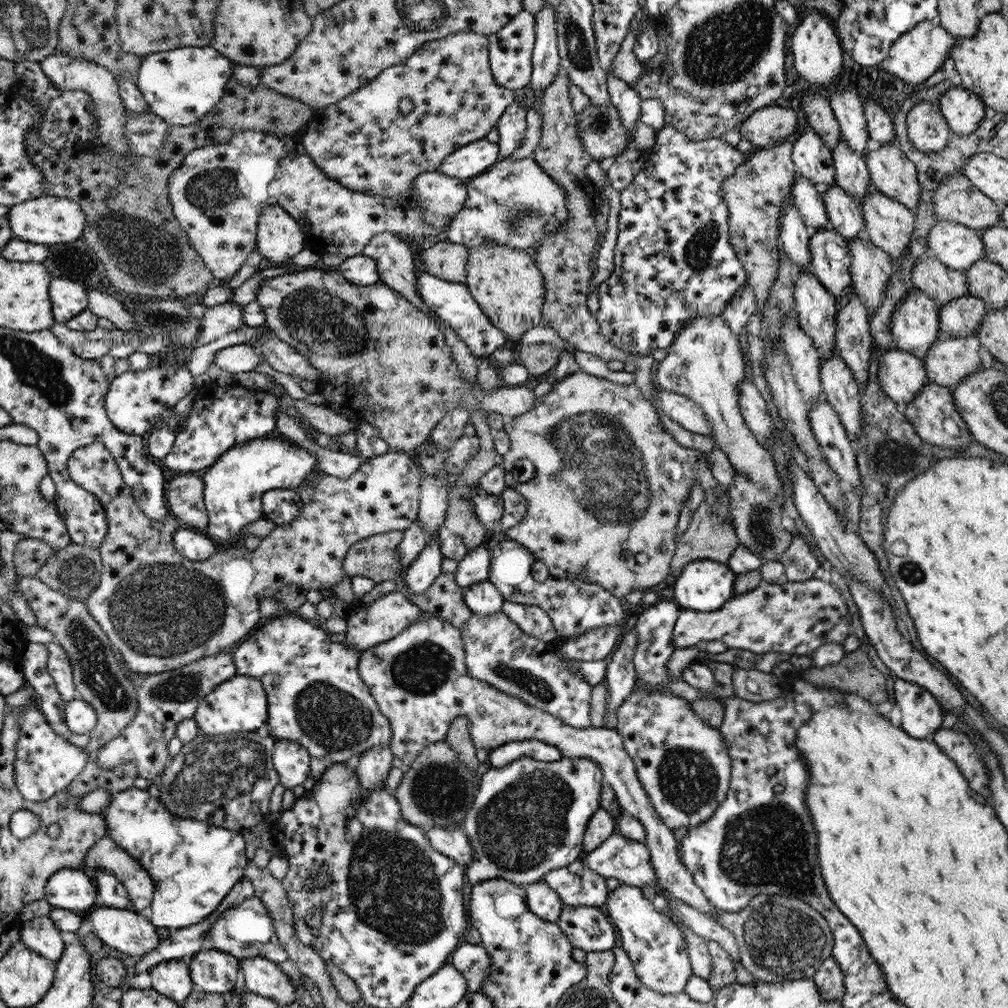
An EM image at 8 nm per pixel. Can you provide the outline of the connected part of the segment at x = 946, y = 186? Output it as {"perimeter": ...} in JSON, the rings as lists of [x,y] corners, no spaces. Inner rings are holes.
{"perimeter":[[[964,174],[948,176],[934,192],[934,210],[941,220],[963,225],[980,233],[1001,224],[1000,205],[978,190]]]}

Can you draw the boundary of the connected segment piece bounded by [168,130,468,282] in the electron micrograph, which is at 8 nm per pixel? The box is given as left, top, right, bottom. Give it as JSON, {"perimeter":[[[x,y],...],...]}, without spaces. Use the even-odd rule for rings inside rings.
{"perimeter":[[[242,131],[238,135],[234,135],[231,139],[223,143],[215,145],[208,145],[188,154],[184,158],[183,162],[176,170],[172,171],[170,178],[168,179],[168,190],[171,192],[171,206],[174,208],[174,215],[179,226],[187,233],[191,239],[191,244],[199,255],[202,257],[203,262],[211,270],[215,276],[215,281],[218,282],[219,278],[230,278],[232,274],[237,274],[238,270],[242,268],[244,260],[248,258],[248,255],[258,246],[258,221],[263,216],[264,207],[268,205],[279,204],[280,207],[287,209],[295,220],[299,222],[300,229],[303,230],[304,236],[306,236],[306,242],[311,246],[312,250],[315,250],[321,256],[324,253],[328,254],[341,254],[342,256],[353,257],[363,254],[364,247],[368,246],[372,238],[379,235],[382,232],[396,234],[408,234],[408,236],[423,236],[427,241],[432,238],[436,239],[436,236],[453,220],[453,218],[463,209],[465,200],[467,199],[467,181],[458,180],[458,178],[452,178],[452,176],[446,176],[439,170],[424,172],[414,181],[412,181],[412,187],[408,189],[408,194],[402,195],[398,199],[391,199],[390,197],[380,197],[376,195],[368,195],[368,193],[352,191],[352,189],[344,187],[340,184],[340,181],[332,179],[327,173],[323,171],[312,160],[311,155],[306,151],[304,145],[302,145],[303,132],[298,132],[292,137],[274,135],[274,133],[265,133],[262,131]]]}

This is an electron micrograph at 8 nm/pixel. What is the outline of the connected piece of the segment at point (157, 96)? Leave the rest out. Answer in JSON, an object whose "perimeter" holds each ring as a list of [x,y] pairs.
{"perimeter":[[[212,46],[180,47],[145,55],[134,82],[154,114],[168,125],[186,126],[218,104],[232,71],[232,61]]]}

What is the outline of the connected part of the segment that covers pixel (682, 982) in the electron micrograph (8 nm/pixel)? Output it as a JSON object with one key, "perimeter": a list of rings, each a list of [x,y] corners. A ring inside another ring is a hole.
{"perimeter":[[[620,883],[609,892],[605,905],[607,917],[620,933],[621,950],[631,960],[638,981],[649,990],[660,994],[684,992],[693,969],[688,957],[688,946],[681,928],[667,914],[656,912],[651,900],[646,900],[635,886]]]}

